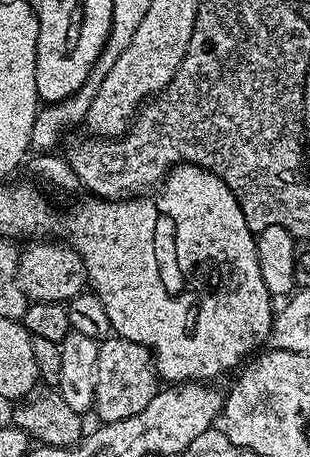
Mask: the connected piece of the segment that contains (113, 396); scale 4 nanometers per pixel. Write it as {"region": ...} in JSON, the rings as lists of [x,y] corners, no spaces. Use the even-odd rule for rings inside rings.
{"region":[[[109,336],[97,347],[97,383],[95,384],[95,414],[102,423],[125,420],[143,411],[159,391],[159,375],[146,346],[126,338]]]}

